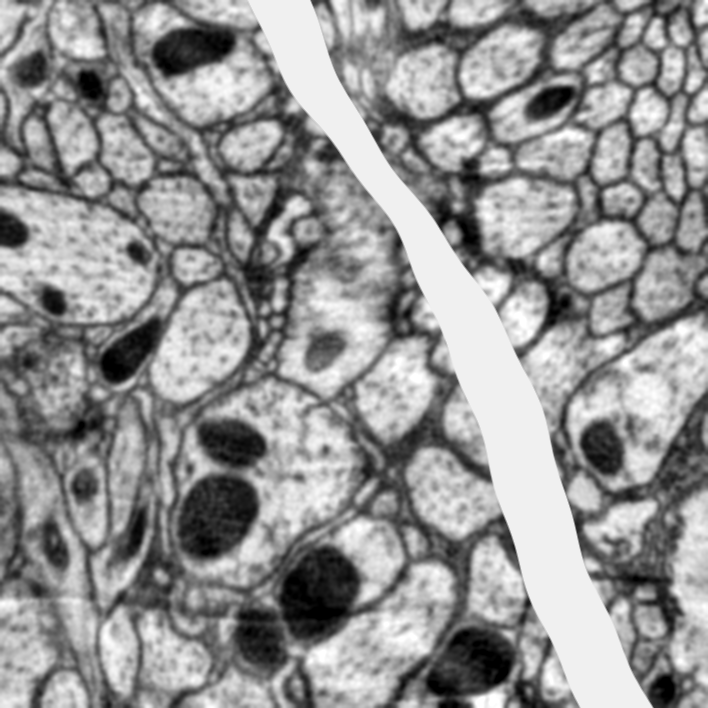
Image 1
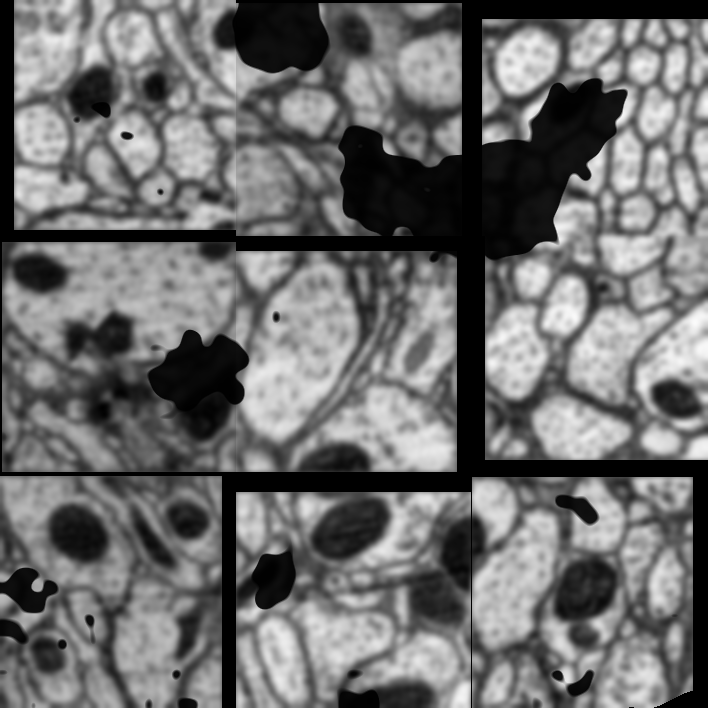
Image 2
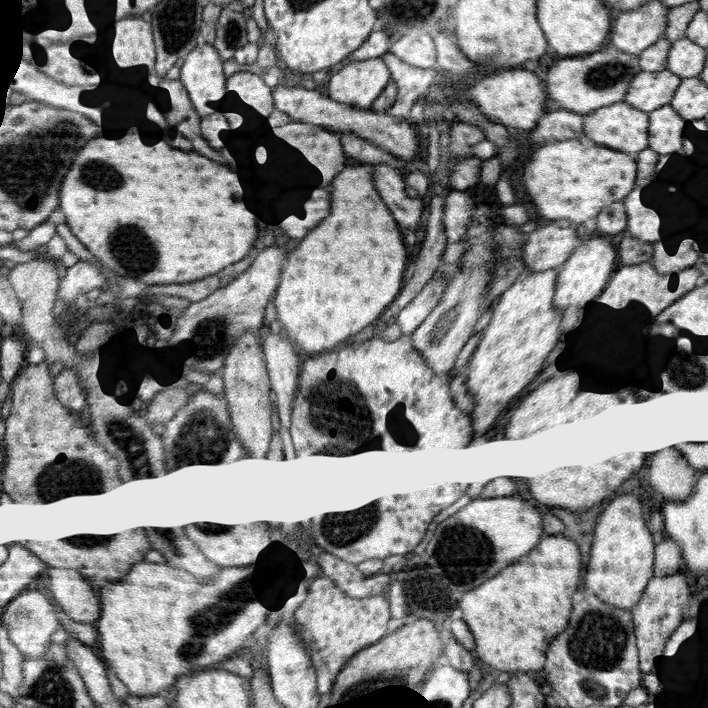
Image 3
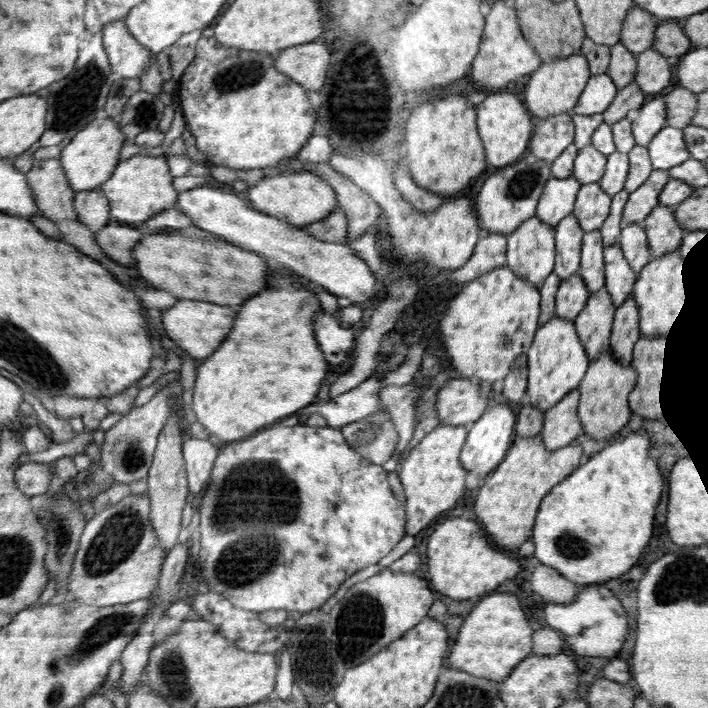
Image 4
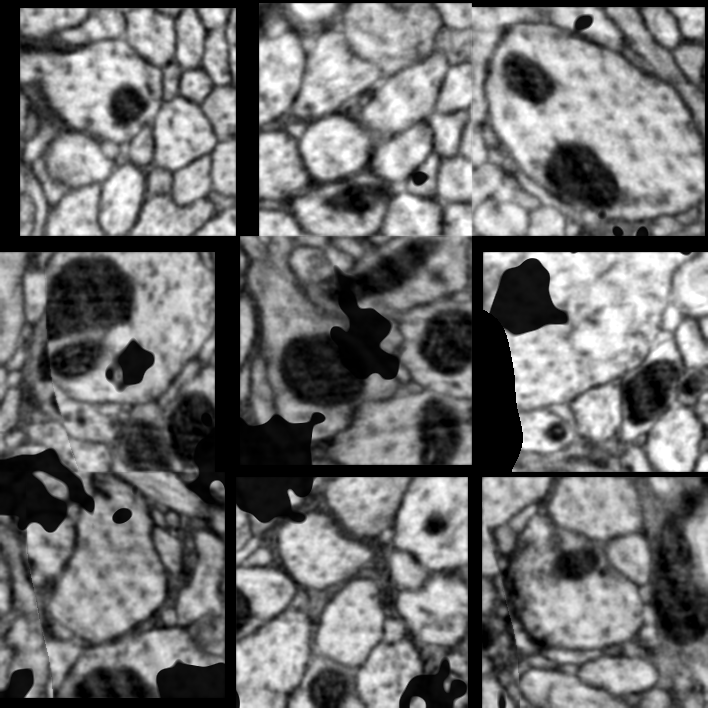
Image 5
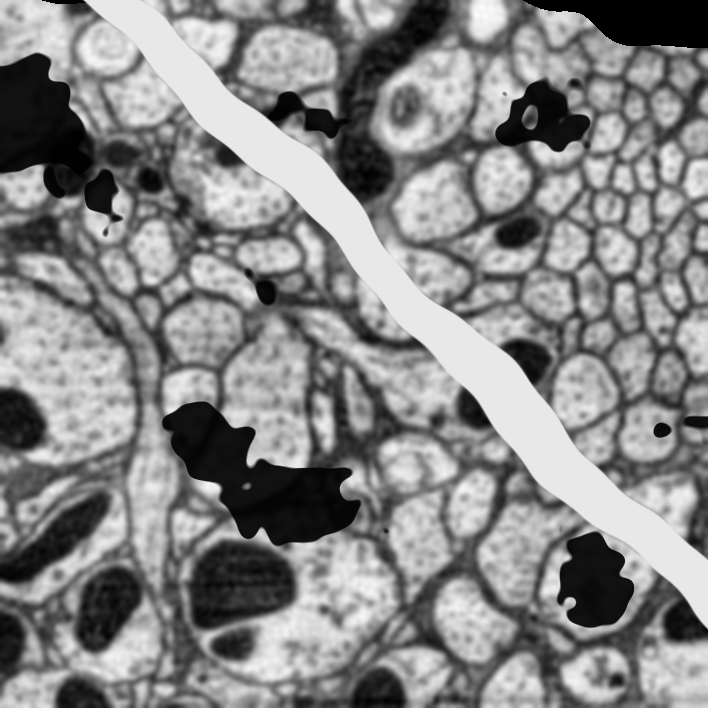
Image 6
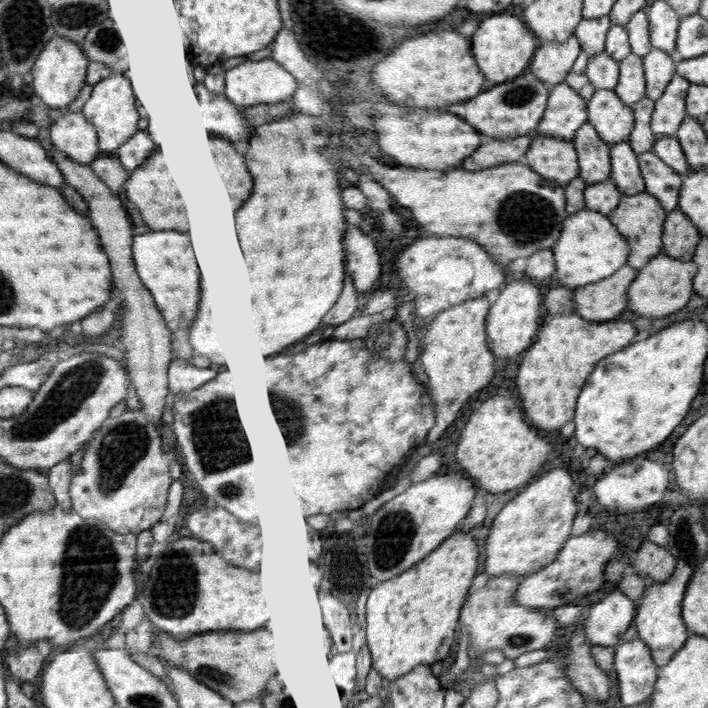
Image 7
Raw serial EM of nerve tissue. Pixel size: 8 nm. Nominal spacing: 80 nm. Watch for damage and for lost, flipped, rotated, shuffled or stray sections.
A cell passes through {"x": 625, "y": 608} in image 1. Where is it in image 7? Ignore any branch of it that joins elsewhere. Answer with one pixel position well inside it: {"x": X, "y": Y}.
{"x": 612, "y": 616}

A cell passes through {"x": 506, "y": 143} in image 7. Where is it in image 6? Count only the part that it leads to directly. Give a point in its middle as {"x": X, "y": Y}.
{"x": 494, "y": 290}

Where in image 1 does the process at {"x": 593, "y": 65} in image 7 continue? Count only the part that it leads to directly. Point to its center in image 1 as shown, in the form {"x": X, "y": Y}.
{"x": 640, "y": 66}

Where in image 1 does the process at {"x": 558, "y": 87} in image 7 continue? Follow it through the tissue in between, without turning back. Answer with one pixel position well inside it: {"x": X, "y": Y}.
{"x": 606, "y": 104}

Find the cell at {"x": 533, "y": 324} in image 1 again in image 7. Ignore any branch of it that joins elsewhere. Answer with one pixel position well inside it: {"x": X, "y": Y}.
{"x": 513, "y": 321}

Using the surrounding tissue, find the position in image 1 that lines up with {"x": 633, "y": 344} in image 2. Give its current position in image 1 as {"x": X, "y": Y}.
{"x": 574, "y": 379}

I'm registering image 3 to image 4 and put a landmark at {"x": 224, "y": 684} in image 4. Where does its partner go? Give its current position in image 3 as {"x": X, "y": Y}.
{"x": 351, "y": 630}

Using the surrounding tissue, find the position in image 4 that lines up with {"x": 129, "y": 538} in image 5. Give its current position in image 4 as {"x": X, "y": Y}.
{"x": 292, "y": 335}

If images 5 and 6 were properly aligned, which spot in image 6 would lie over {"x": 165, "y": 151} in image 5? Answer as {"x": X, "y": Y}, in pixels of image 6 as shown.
{"x": 567, "y": 405}

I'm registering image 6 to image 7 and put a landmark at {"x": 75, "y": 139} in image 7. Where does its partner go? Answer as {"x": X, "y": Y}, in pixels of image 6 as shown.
{"x": 120, "y": 272}

